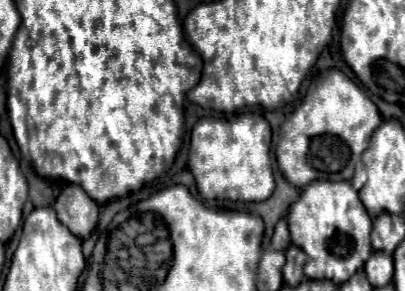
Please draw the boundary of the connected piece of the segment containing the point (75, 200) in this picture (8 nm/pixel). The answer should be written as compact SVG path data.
M66 185L58 195L54 209L60 223L64 223L80 239L90 237L98 223L98 205L80 185Z

